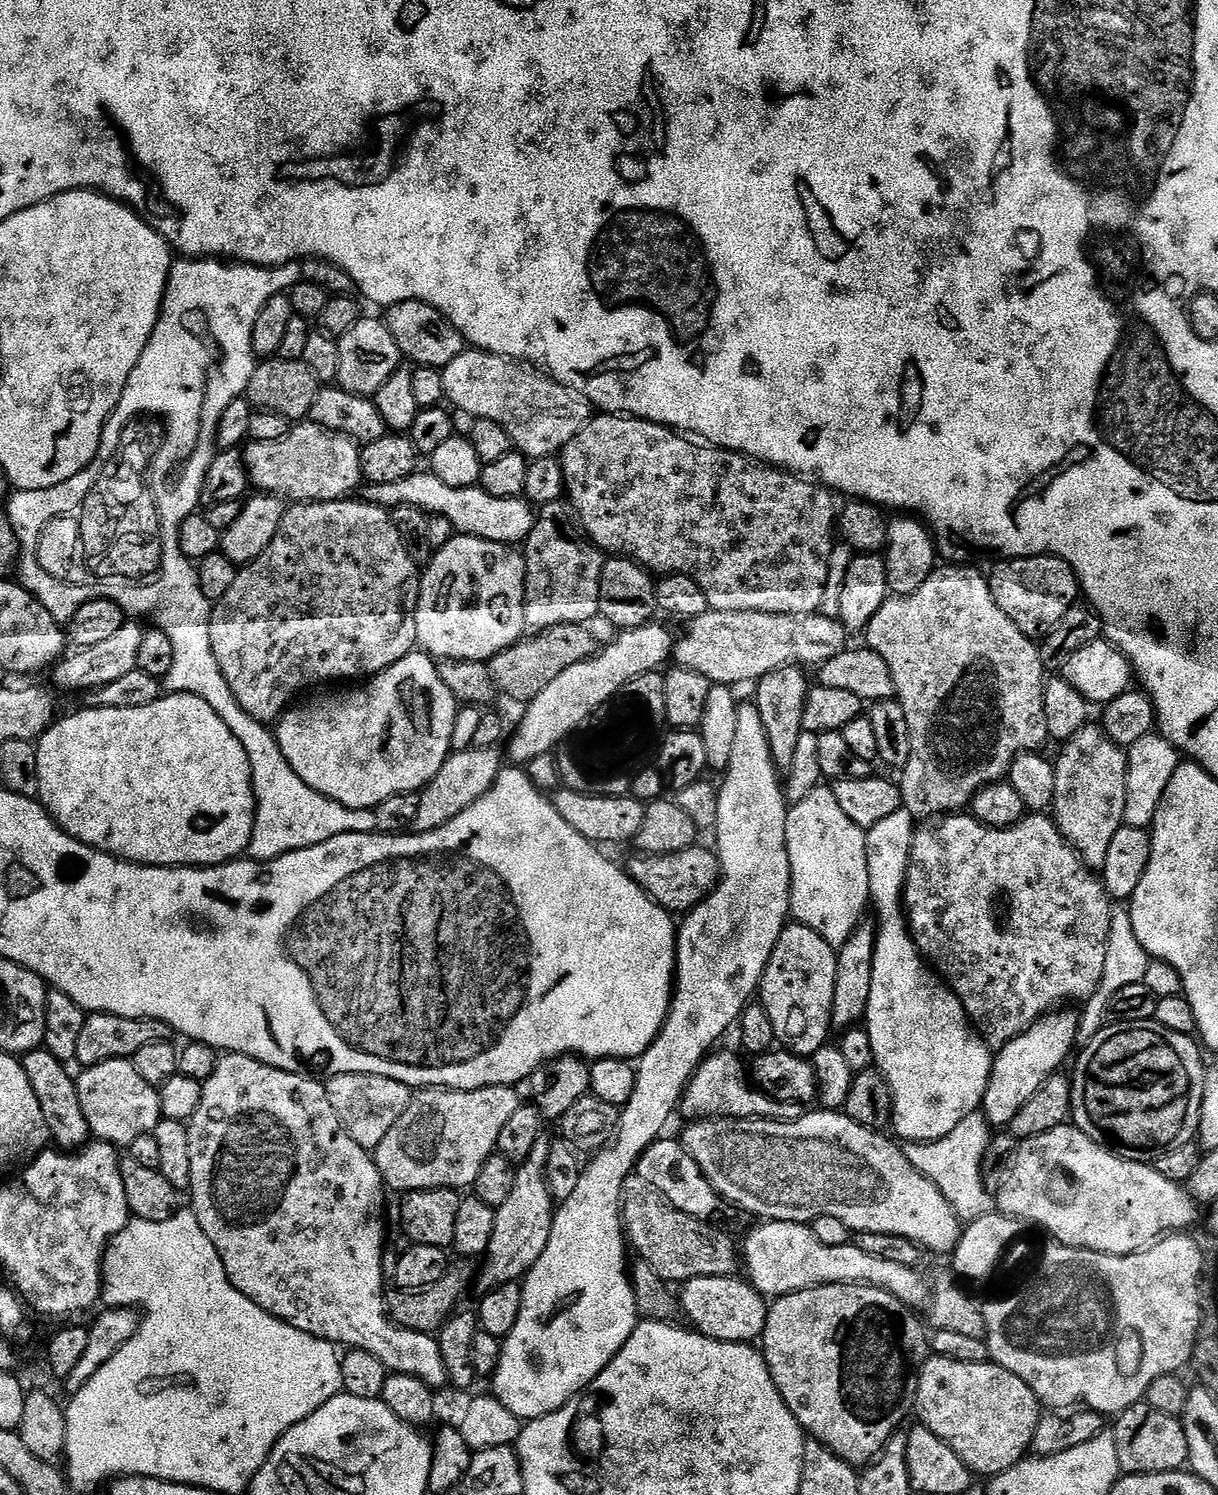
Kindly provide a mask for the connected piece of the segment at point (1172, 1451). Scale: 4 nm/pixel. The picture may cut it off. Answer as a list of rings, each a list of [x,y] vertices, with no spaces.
[[[1141,1402],[1119,1413],[1115,1420],[1114,1435],[1121,1473],[1145,1476],[1159,1472],[1179,1472],[1188,1464],[1186,1430],[1177,1417],[1162,1414],[1162,1410],[1154,1410],[1154,1406]]]

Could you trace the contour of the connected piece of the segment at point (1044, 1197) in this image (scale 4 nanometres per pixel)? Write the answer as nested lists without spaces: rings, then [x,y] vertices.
[[[1071,1123],[1063,1124],[1019,1145],[1010,1164],[1012,1169],[1000,1188],[999,1211],[1009,1216],[1019,1216],[1021,1221],[1029,1225],[1037,1224],[1045,1228],[1056,1239],[1053,1241],[1057,1245],[1066,1248],[1085,1248],[1111,1256],[1129,1256],[1141,1252],[1169,1233],[1188,1230],[1199,1216],[1201,1219],[1202,1212],[1199,1212],[1195,1197],[1183,1183],[1166,1178],[1151,1163],[1139,1164],[1136,1160],[1139,1159],[1125,1158],[1105,1145],[1094,1142]]]

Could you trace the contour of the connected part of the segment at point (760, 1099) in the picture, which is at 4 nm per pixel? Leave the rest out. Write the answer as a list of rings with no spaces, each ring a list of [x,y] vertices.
[[[715,1051],[705,1059],[704,1063],[693,1072],[687,1088],[684,1089],[678,1112],[679,1115],[685,1116],[685,1121],[692,1122],[697,1118],[727,1118],[729,1120],[779,1118],[786,1121],[797,1120],[801,1116],[801,1105],[784,1104],[780,1100],[775,1100],[749,1079],[749,1069],[748,1072],[744,1069],[743,1062],[734,1053],[720,1051]]]

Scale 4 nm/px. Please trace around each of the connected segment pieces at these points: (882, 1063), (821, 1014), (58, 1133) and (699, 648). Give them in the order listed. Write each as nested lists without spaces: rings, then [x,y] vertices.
[[[901,806],[894,814],[882,818],[882,822],[878,822],[878,826],[869,828],[866,832],[866,866],[870,870],[870,904],[874,912],[876,908],[876,917],[874,918],[877,925],[874,974],[870,984],[870,1002],[868,1003],[868,1014],[866,1017],[866,1031],[870,1034],[870,1046],[874,1046],[875,1067],[888,1079],[888,1085],[893,1092],[891,1127],[893,1129],[896,1128],[897,1134],[895,1133],[895,1135],[904,1142],[923,1142],[925,1140],[942,1138],[946,1134],[950,1134],[950,1130],[954,1130],[954,1126],[958,1126],[958,1122],[962,1122],[962,1118],[966,1118],[971,1112],[977,1111],[984,1103],[984,1095],[992,1077],[992,1065],[994,1063],[993,1049],[989,1047],[984,1037],[970,1023],[966,1010],[959,998],[956,997],[956,993],[929,967],[924,957],[920,955],[920,949],[917,948],[916,942],[912,938],[904,903],[904,888],[908,885],[908,867],[912,858],[912,843],[917,831],[917,817],[913,816],[907,807]]]
[[[792,922],[782,930],[780,940],[770,954],[770,962],[766,966],[764,977],[760,979],[758,1000],[773,1022],[777,1041],[787,1051],[811,1058],[819,1048],[825,1047],[829,1043],[828,1032],[833,1031],[832,1007],[834,1006],[836,975],[838,974],[837,955],[837,949],[828,944],[826,938],[822,938],[817,932],[807,928],[805,924]]]
[[[41,1046],[33,1052],[25,1052],[22,1063],[30,1078],[30,1086],[34,1086],[34,1094],[38,1094],[38,1102],[42,1106],[42,1114],[48,1123],[48,1131],[57,1149],[69,1154],[85,1147],[89,1143],[90,1133],[86,1114],[82,1112],[82,1102],[78,1100],[78,1090],[73,1073],[68,1073],[65,1061],[59,1060],[53,1052]]]
[[[703,612],[695,617],[688,628],[688,633],[674,646],[674,660],[681,668],[689,672],[697,672],[711,680],[713,684],[727,684],[737,686],[747,680],[759,682],[762,677],[771,672],[778,672],[789,666],[819,666],[834,658],[840,652],[845,651],[850,644],[850,634],[844,629],[839,619],[832,620],[825,614],[798,614],[787,616],[786,614],[766,614],[765,612]]]

